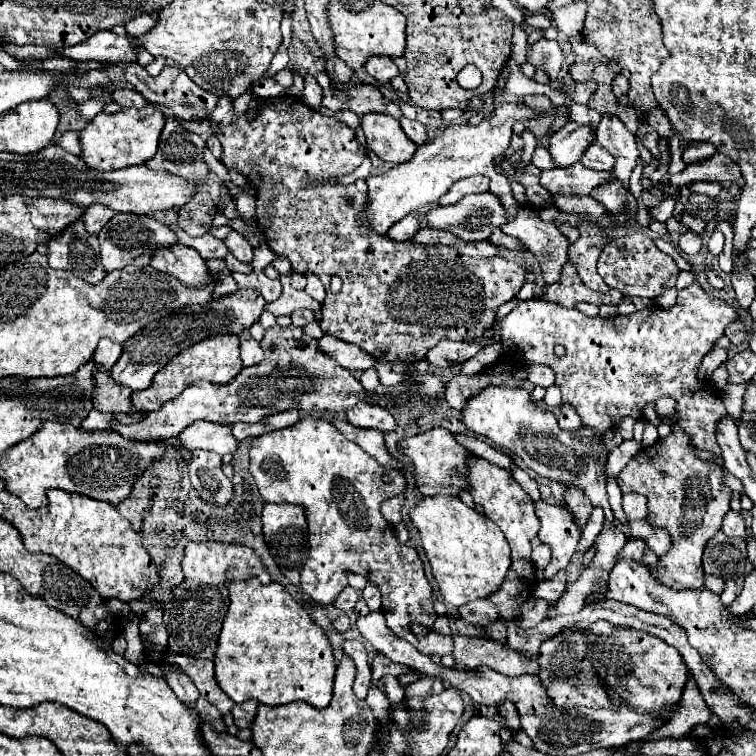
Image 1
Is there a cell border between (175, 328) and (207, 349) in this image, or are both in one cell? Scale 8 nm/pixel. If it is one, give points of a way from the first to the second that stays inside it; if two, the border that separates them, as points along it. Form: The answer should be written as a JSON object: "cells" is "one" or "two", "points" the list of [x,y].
{"cells":"two","points":[[134,392],[148,389],[151,386],[153,377],[173,357],[176,357],[187,347],[213,335],[232,333],[238,336]]}

